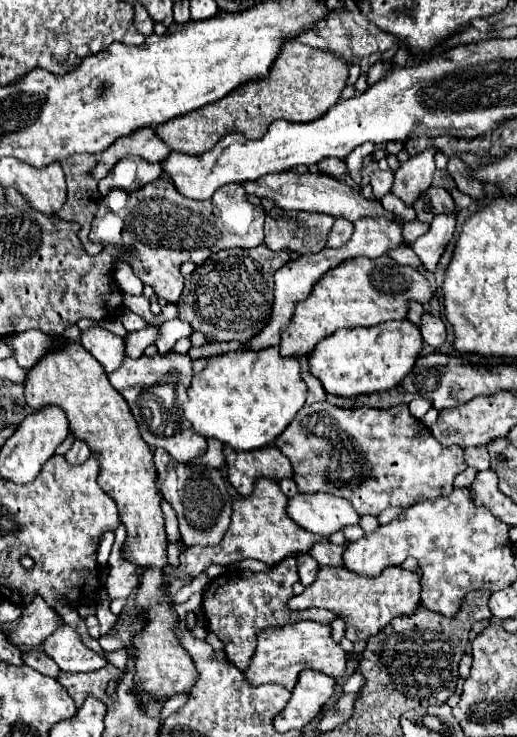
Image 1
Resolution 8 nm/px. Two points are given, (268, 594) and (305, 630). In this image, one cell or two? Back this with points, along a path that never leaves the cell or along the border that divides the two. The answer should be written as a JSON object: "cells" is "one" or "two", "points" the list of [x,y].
{"cells":"two","points":[[243,672],[249,669],[249,664],[255,655],[258,633],[261,630],[283,627],[300,622],[302,619],[320,622],[321,624],[330,624]]}

